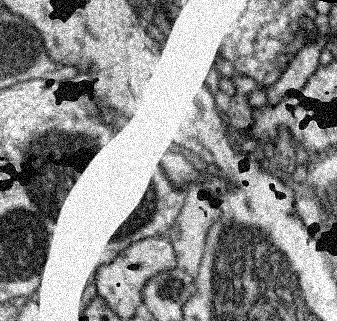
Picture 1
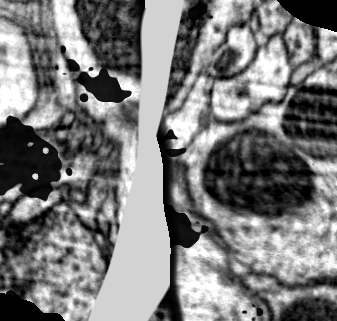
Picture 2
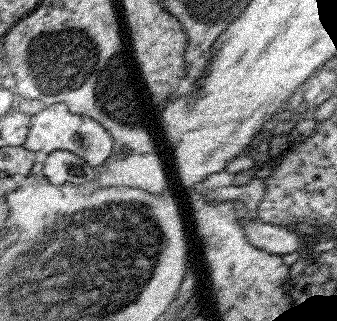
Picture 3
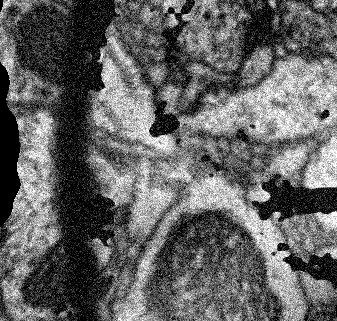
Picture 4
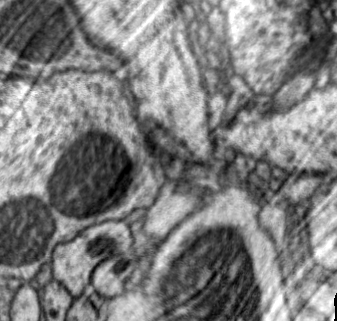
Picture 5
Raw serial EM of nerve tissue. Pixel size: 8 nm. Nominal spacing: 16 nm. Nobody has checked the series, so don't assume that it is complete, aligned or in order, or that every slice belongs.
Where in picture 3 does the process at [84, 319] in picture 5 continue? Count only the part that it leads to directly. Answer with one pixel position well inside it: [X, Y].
[12, 160]

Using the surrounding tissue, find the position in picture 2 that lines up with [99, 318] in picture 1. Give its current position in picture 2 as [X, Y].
[300, 45]

